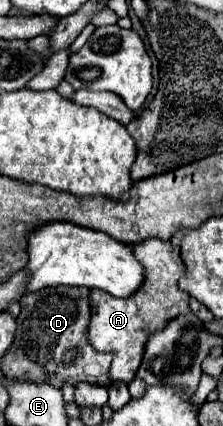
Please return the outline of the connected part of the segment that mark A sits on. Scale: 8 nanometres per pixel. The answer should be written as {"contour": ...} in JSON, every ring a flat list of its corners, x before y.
{"contour":[[149,238,147,242,141,242,133,246,135,256,145,266,145,282,143,286,129,296,127,300,115,298,103,290,91,290,91,324,89,324,89,340,95,350,99,352,111,352,111,378,117,382,129,384,141,364,145,344,149,336,161,328,165,328,165,322,171,322,179,314,189,314,189,294,177,286,179,278,185,274,185,264,179,256,177,246,171,242]]}

